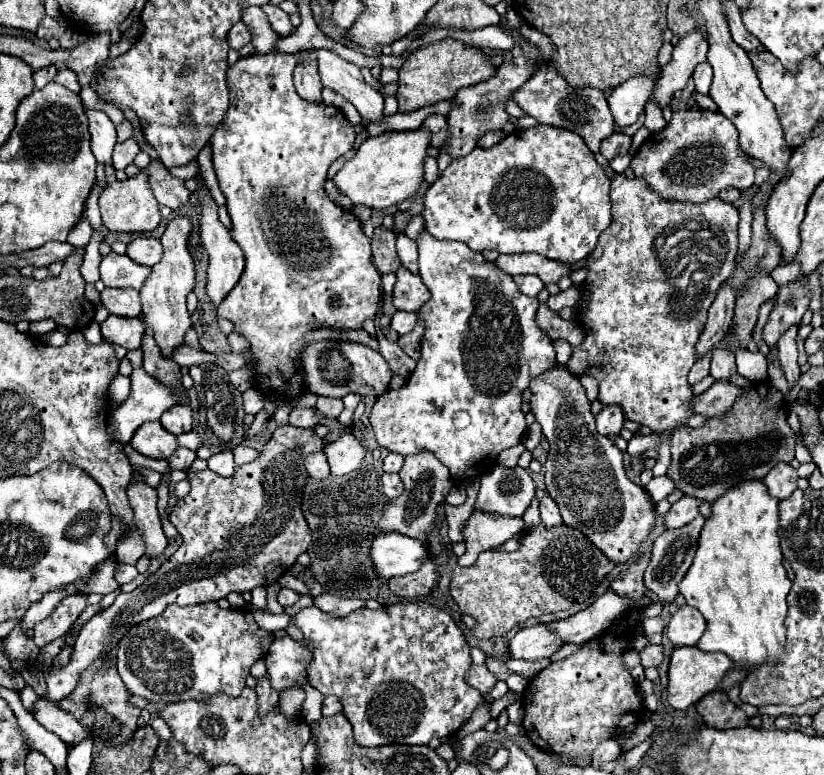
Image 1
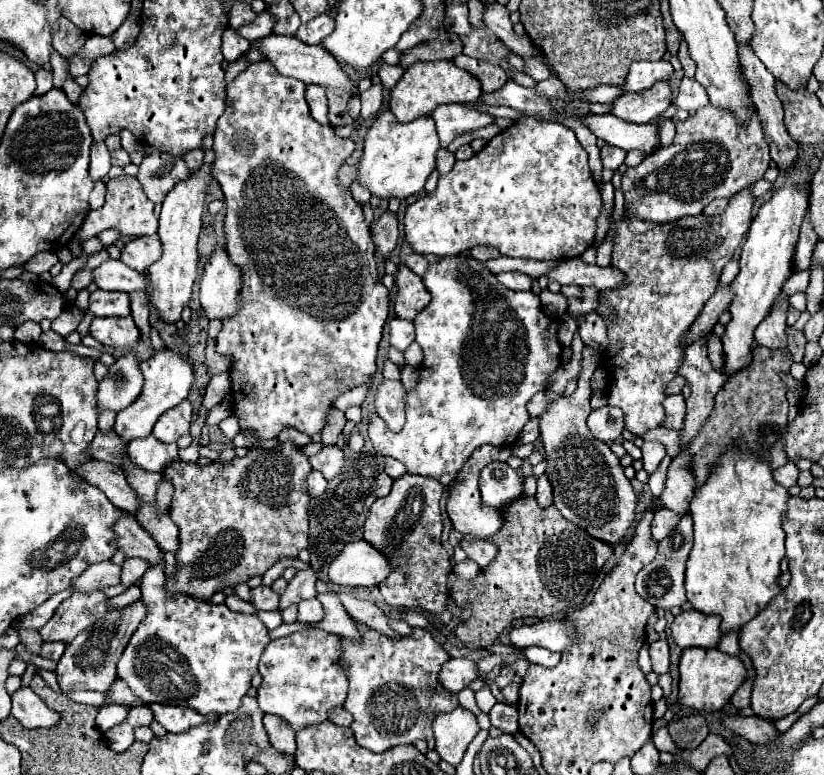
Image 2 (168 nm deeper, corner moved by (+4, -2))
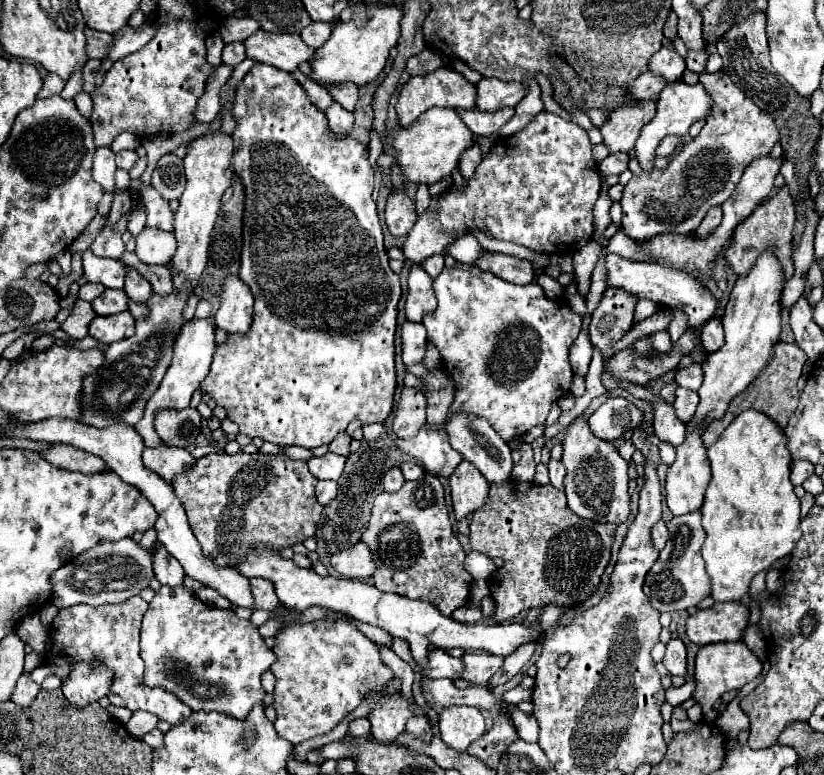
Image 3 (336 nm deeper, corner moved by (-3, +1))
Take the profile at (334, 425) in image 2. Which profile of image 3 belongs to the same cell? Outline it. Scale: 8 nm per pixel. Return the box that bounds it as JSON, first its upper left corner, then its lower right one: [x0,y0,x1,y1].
[330,432,350,456]

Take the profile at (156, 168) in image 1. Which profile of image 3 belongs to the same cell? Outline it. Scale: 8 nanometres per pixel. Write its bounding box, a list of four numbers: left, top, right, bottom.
[152,154,186,200]

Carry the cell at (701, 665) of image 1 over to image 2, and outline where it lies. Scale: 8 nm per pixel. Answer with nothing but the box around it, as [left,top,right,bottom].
[679,647,747,711]

